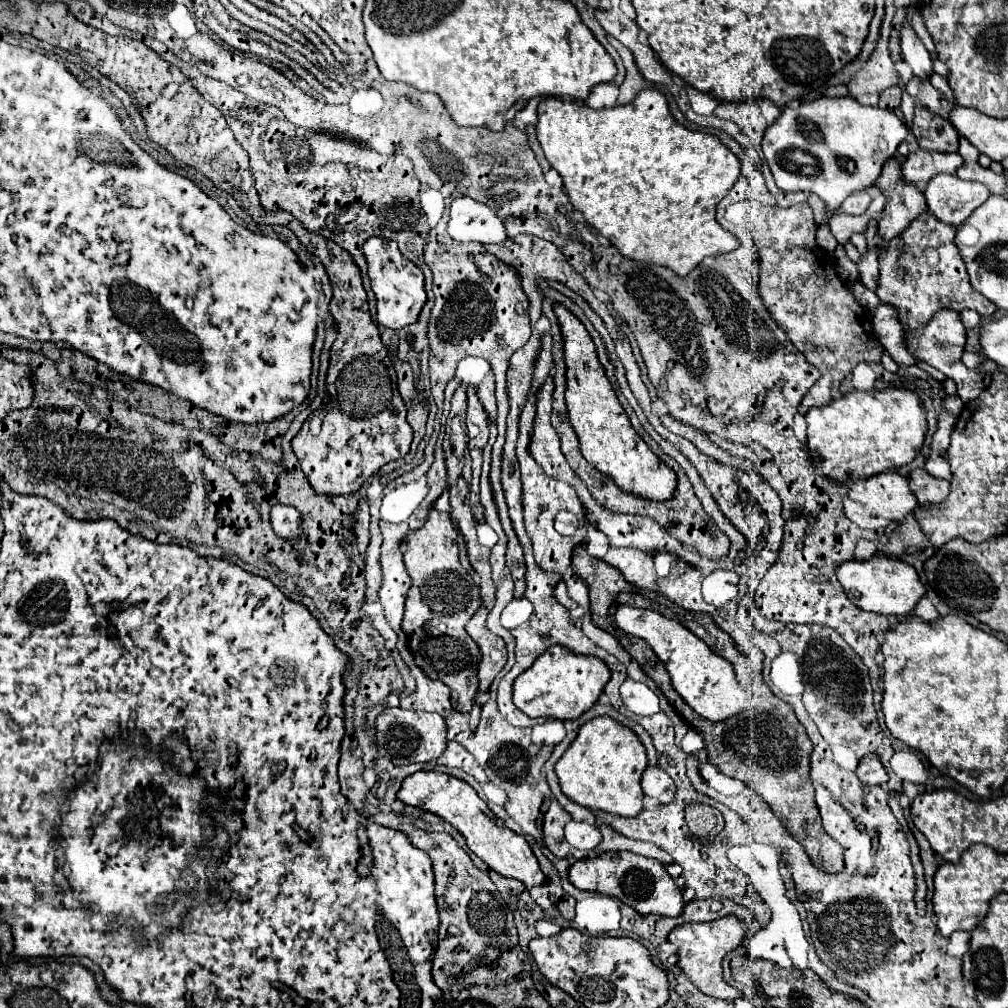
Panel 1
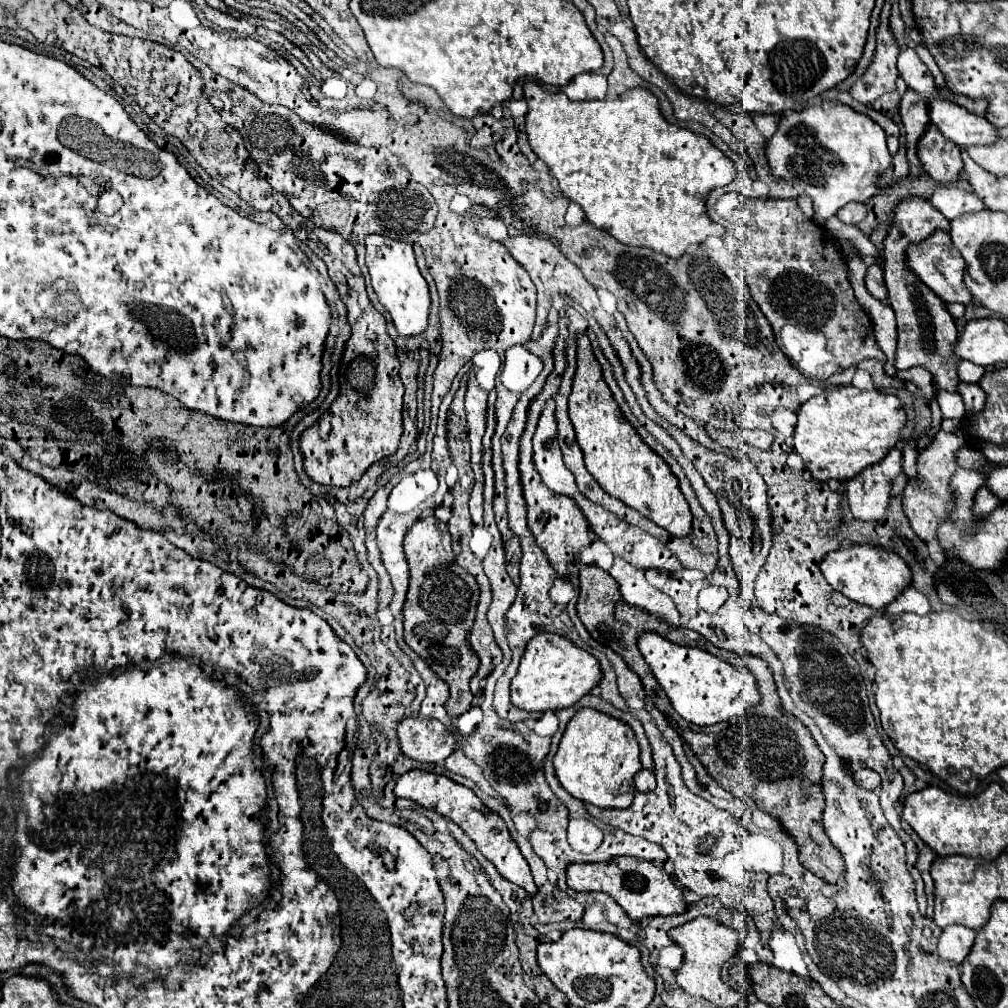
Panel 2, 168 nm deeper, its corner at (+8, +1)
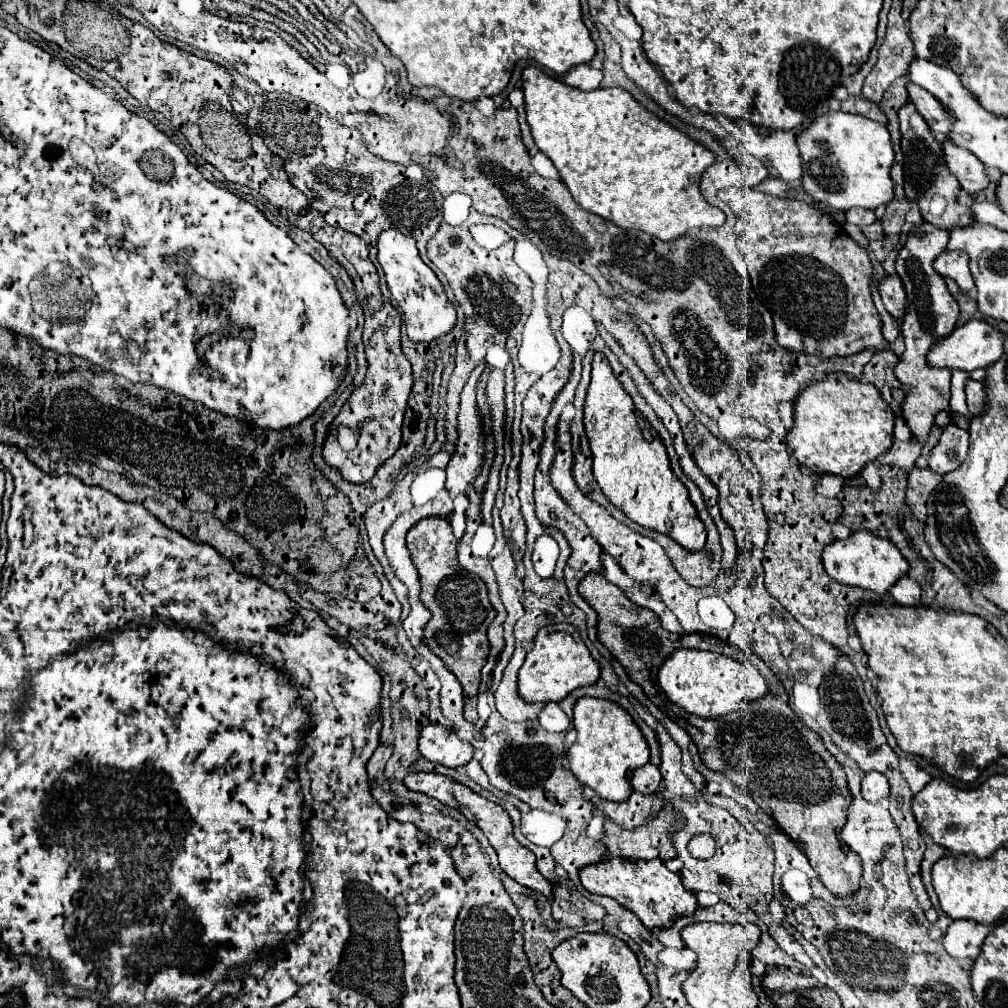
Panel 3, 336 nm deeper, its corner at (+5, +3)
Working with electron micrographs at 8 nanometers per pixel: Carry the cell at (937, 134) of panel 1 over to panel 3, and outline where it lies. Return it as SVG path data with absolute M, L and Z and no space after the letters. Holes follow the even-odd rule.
M948 139L942 141L942 147L946 153L946 161L948 161L950 171L958 177L958 181L966 193L976 195L988 187L986 169L970 151L954 147L954 143L950 143Z

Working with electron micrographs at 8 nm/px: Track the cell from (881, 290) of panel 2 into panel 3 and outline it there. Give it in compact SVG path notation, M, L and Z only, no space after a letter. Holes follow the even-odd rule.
M894 275L894 277L886 277L882 283L880 283L880 287L878 287L878 293L880 293L880 297L882 297L882 301L884 301L884 307L886 307L886 311L894 317L894 319L902 319L904 317L904 313L906 313L906 293L904 293L904 289L902 289L902 281Z

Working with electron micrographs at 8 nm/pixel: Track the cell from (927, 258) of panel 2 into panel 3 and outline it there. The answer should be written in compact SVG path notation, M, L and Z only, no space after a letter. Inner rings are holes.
M944 251L938 255L938 259L934 261L934 269L944 275L944 277L952 277L958 287L968 293L970 289L974 289L974 281L972 281L972 273L968 267L968 255L964 251Z

